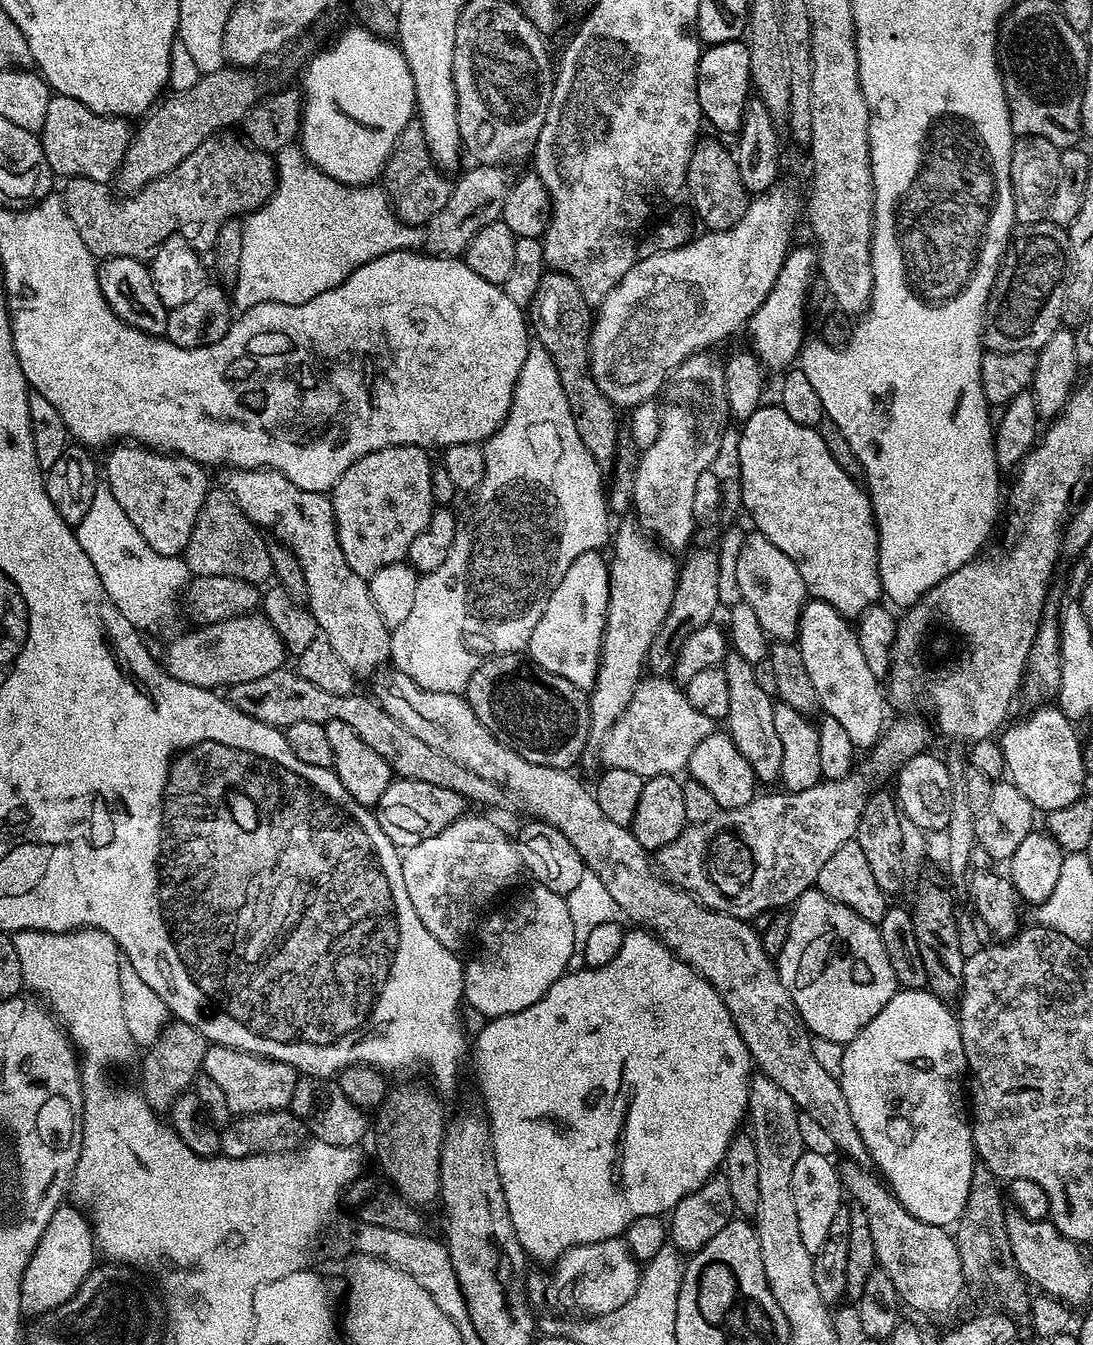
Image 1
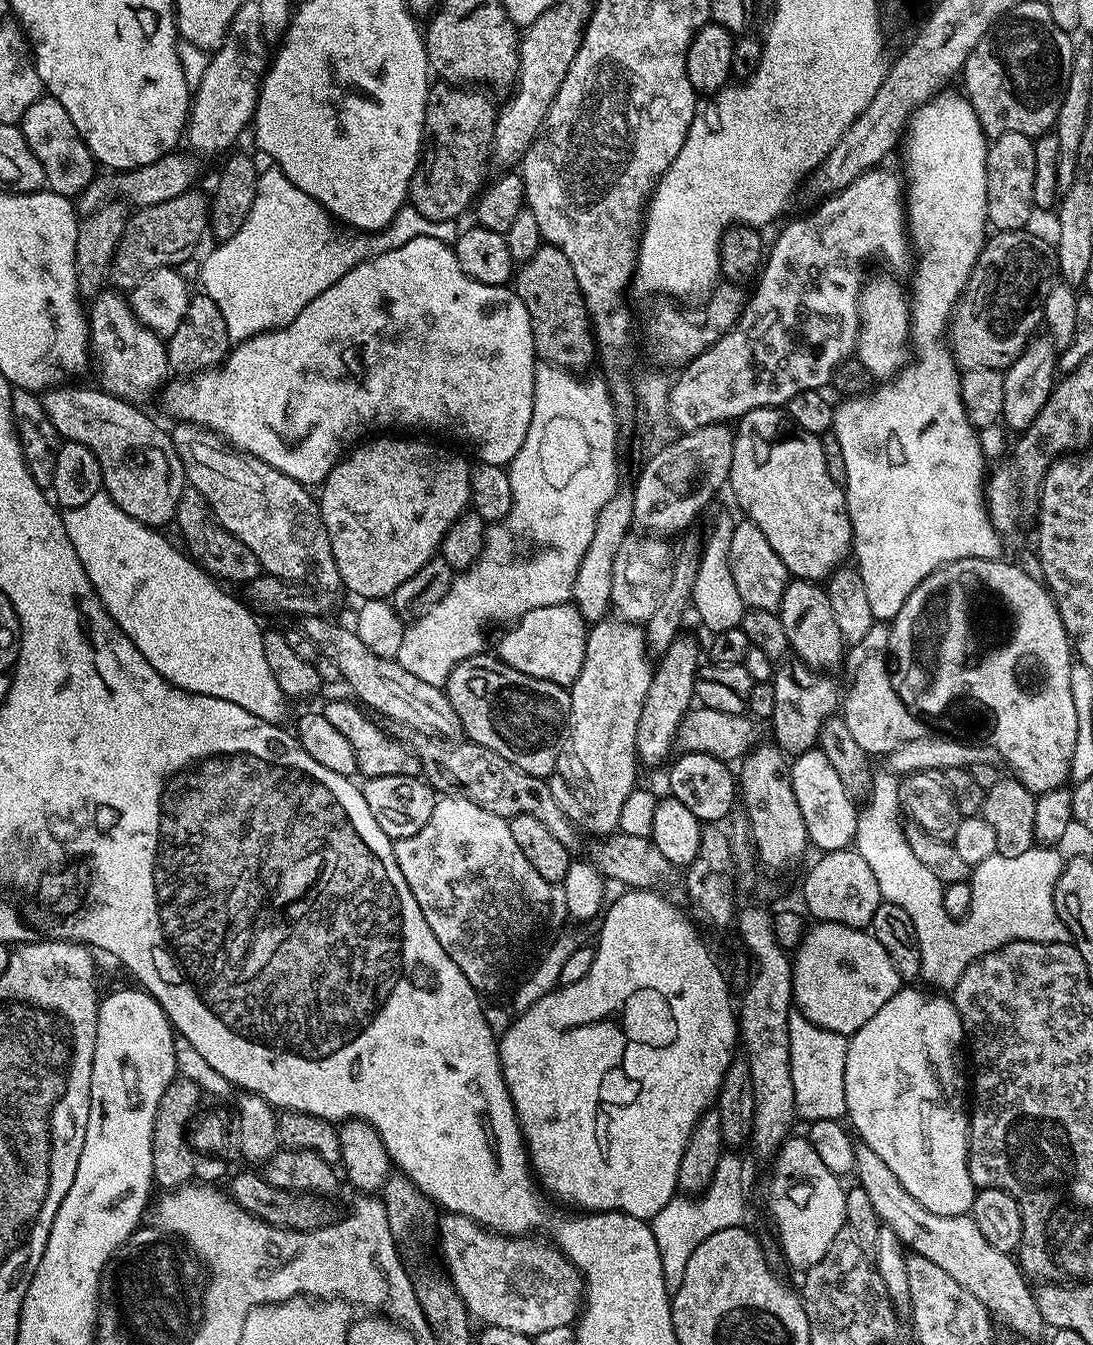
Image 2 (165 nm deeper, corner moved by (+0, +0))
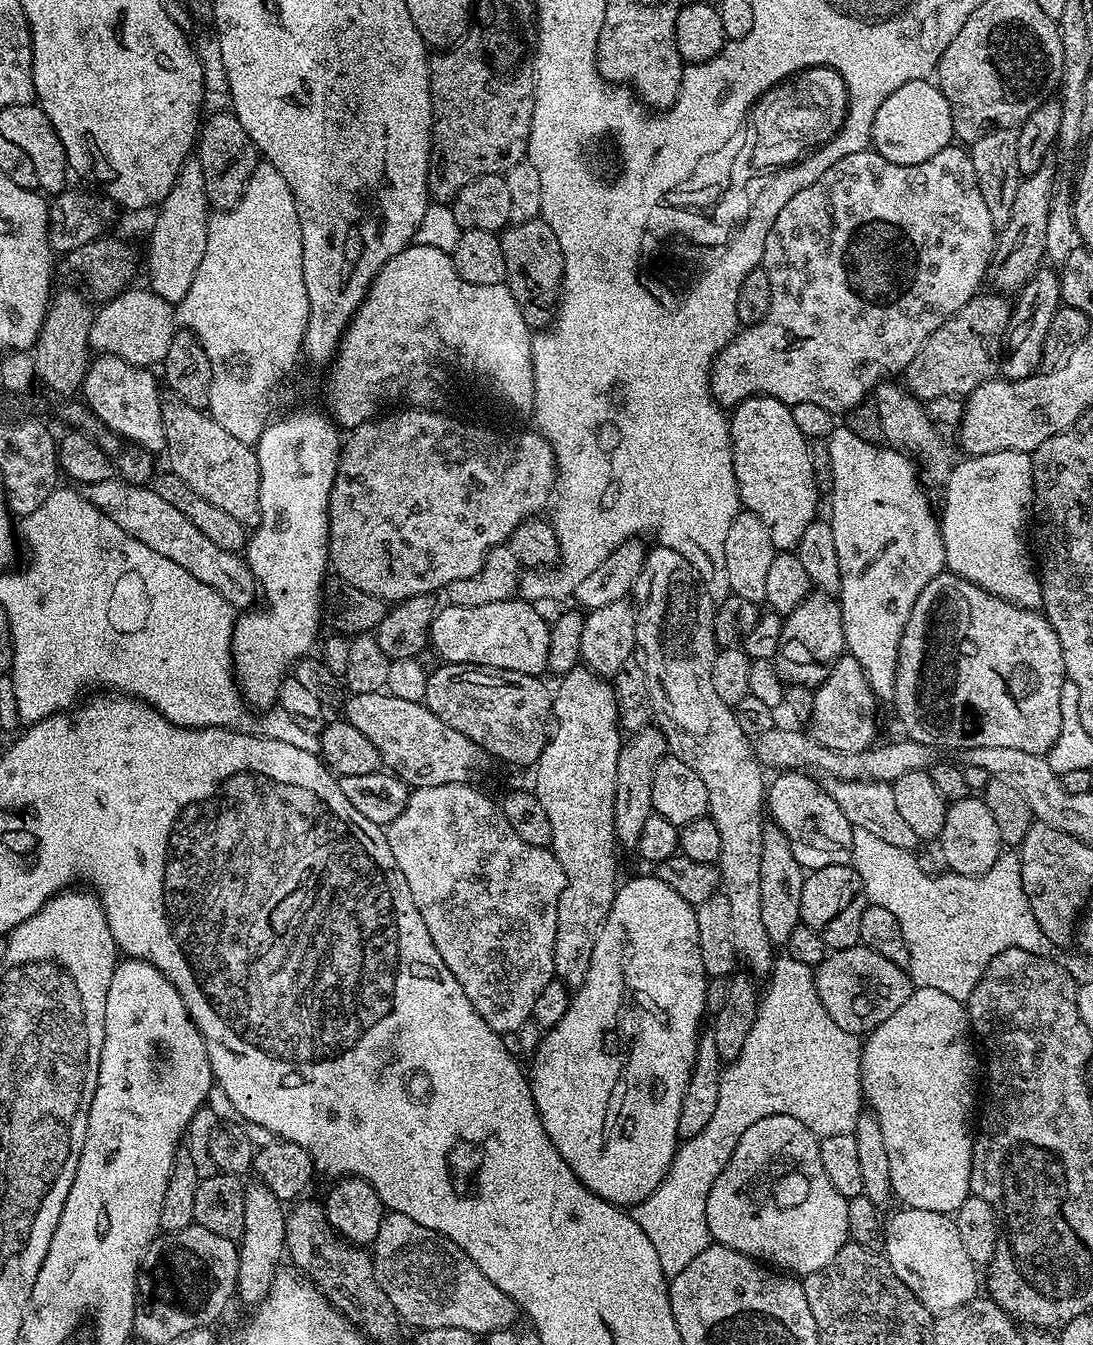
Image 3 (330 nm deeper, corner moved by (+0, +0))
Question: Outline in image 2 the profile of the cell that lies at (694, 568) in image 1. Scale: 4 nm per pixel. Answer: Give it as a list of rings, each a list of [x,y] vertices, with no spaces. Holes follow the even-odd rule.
[[[677,638],[670,642],[670,650],[663,652],[654,664],[650,690],[646,690],[646,702],[642,706],[642,718],[638,718],[636,735],[636,759],[643,767],[645,764],[648,768],[656,768],[673,755],[672,744],[674,748],[680,734],[680,724],[694,704],[696,678],[702,667],[702,659],[699,646],[692,640],[684,639]]]

